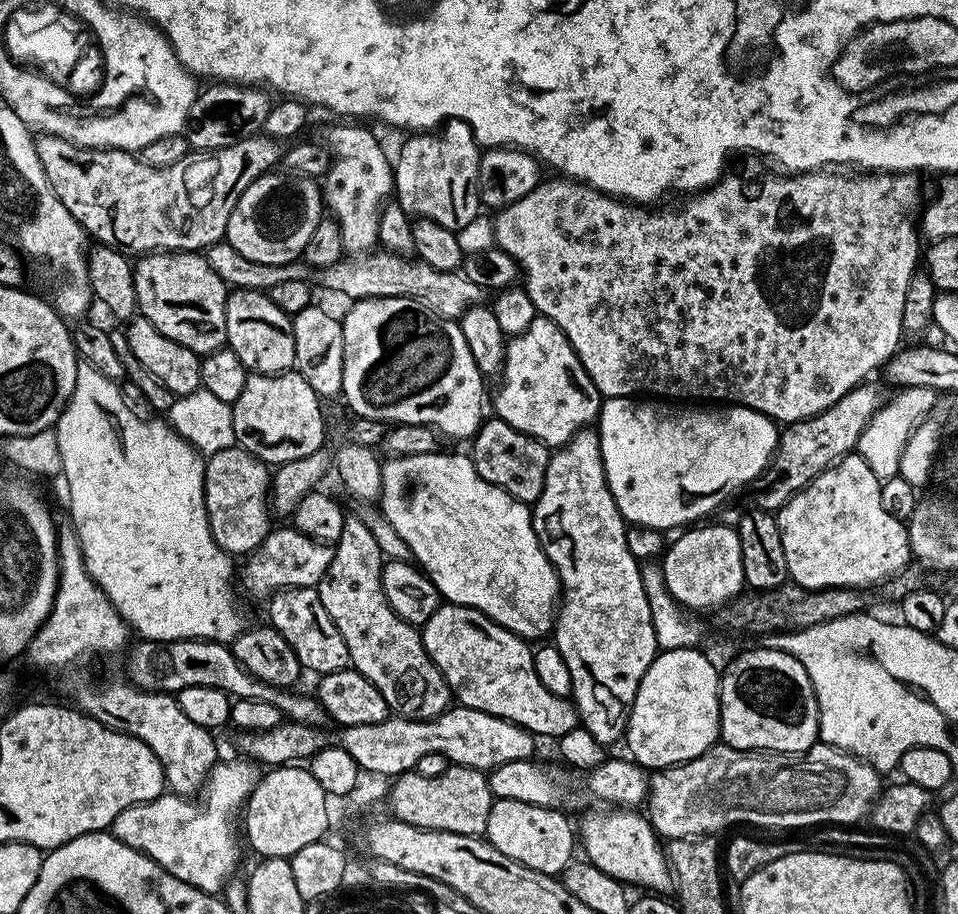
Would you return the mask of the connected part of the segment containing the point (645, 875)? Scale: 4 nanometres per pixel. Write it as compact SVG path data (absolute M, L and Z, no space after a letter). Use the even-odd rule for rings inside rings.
M615 806L609 807L604 812L588 812L578 822L578 840L584 843L584 852L589 864L593 864L598 870L612 876L613 879L623 882L625 885L637 884L640 890L651 890L653 893L660 894L665 890L664 887L673 883L674 877L668 866L665 845L661 837L656 835L656 829L652 826L652 821L647 815L641 814L636 810L625 810Z

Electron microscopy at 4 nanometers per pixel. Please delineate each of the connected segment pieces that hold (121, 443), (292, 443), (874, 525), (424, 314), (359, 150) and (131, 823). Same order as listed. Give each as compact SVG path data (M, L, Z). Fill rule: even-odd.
M78 363L78 374L76 375L76 385L74 386L74 394L68 400L67 406L64 407L64 413L54 425L54 431L58 438L58 450L62 450L62 466L64 471L62 473L62 480L68 483L68 508L72 511L72 520L70 520L71 527L76 529L76 537L80 543L80 549L84 555L84 565L90 574L90 578L100 587L106 594L106 598L110 598L110 602L118 610L118 614L128 624L129 629L133 633L137 632L137 637L145 640L219 640L221 642L232 642L242 632L245 627L244 620L240 617L240 612L236 609L236 592L232 589L232 580L234 584L234 572L232 576L232 564L234 564L233 557L229 556L227 552L223 552L218 546L218 542L214 542L214 538L210 534L210 522L206 514L206 502L204 501L204 465L206 463L205 457L197 452L195 446L190 442L186 442L176 431L172 429L172 425L165 422L163 419L152 420L148 424L148 436L124 436L124 432L140 432L144 428L144 420L140 416L136 416L136 412L130 405L124 401L124 396L119 392L117 381L106 378L102 374L98 374L98 370L94 370L94 366ZM68 432L112 432L112 436L68 436Z
M295 370L281 375L249 373L246 386L232 405L236 444L269 466L298 461L323 449L326 436L321 397Z
M849 454L818 474L818 478L811 480L801 492L784 503L775 517L782 534L782 550L786 554L791 583L811 590L867 589L909 567L913 555L912 547L908 545L908 530L905 521L886 514L882 507L881 483L859 454Z
M366 298L355 301L345 316L342 316L344 326L344 365L342 366L342 400L348 403L348 408L353 412L353 417L361 420L377 420L385 426L397 424L426 424L435 428L437 433L453 436L456 440L471 441L480 429L485 419L484 413L484 384L485 377L480 375L478 366L474 362L474 354L470 354L470 346L466 346L466 338L462 338L462 330L456 320L446 320L431 312L425 304L414 298Z
M336 122L324 132L322 144L330 153L328 171L322 176L324 207L342 234L348 254L367 254L377 247L379 218L394 192L393 161L384 153L380 140L360 122Z
M235 758L225 762L217 762L212 767L212 773L208 775L206 787L203 789L201 804L197 801L183 796L173 796L165 794L151 800L130 806L114 818L110 829L112 835L117 836L123 844L138 850L142 854L149 856L158 866L162 866L174 878L182 878L190 886L194 886L203 892L213 894L223 893L233 879L232 871L236 868L236 836L232 833L232 828L228 825L228 820L232 820L241 815L242 809L248 803L248 795L256 788L256 783L262 775L261 769L253 761L247 758Z

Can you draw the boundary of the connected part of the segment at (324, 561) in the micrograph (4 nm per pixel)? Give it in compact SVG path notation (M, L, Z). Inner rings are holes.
M294 526L273 527L266 539L243 561L244 573L238 580L252 596L271 597L274 590L281 588L316 588L326 574L332 561L333 545L302 534Z

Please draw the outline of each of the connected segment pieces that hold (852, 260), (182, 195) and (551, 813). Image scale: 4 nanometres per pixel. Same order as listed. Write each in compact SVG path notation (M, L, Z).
M817 170L760 176L757 180L725 174L715 184L689 195L681 208L641 206L608 196L579 180L544 178L539 186L526 194L526 198L518 198L518 202L495 213L492 220L495 247L516 260L522 273L522 287L533 300L537 313L553 320L562 334L566 334L601 397L641 396L667 398L672 402L743 404L745 408L758 410L771 420L787 426L795 420L817 416L822 410L834 406L838 398L865 383L875 368L876 371L883 369L888 360L896 355L901 347L900 334L905 333L902 314L906 288L911 275L918 269L916 259L922 256L917 225L908 217L922 204L921 177L914 172L852 174L856 176L843 176L840 172L843 171Z
M40 134L35 137L36 153L46 170L46 178L58 194L62 206L97 245L104 245L132 258L150 252L194 252L207 250L225 239L230 214L240 194L265 172L273 171L283 161L285 145L267 134L248 136L234 142L234 146L219 148L213 152L189 151L186 158L178 158L172 166L146 166L139 155L124 152L120 148L79 148L58 136Z
M493 799L490 818L488 819L488 830L486 839L506 858L514 858L514 862L522 862L522 866L530 866L531 869L538 870L540 873L548 875L559 875L573 859L572 852L576 847L576 832L572 823L565 817L563 811L553 808L530 806L526 802L514 802L513 800Z

